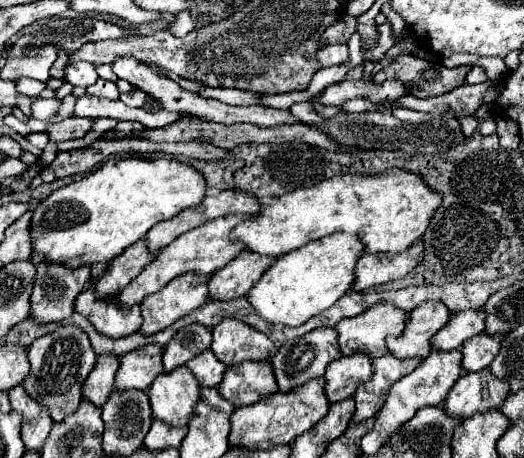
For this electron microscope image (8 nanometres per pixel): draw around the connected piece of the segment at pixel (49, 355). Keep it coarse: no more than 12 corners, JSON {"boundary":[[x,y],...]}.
{"boundary":[[73,326],[37,338],[25,392],[55,422],[77,410],[97,356]]}

